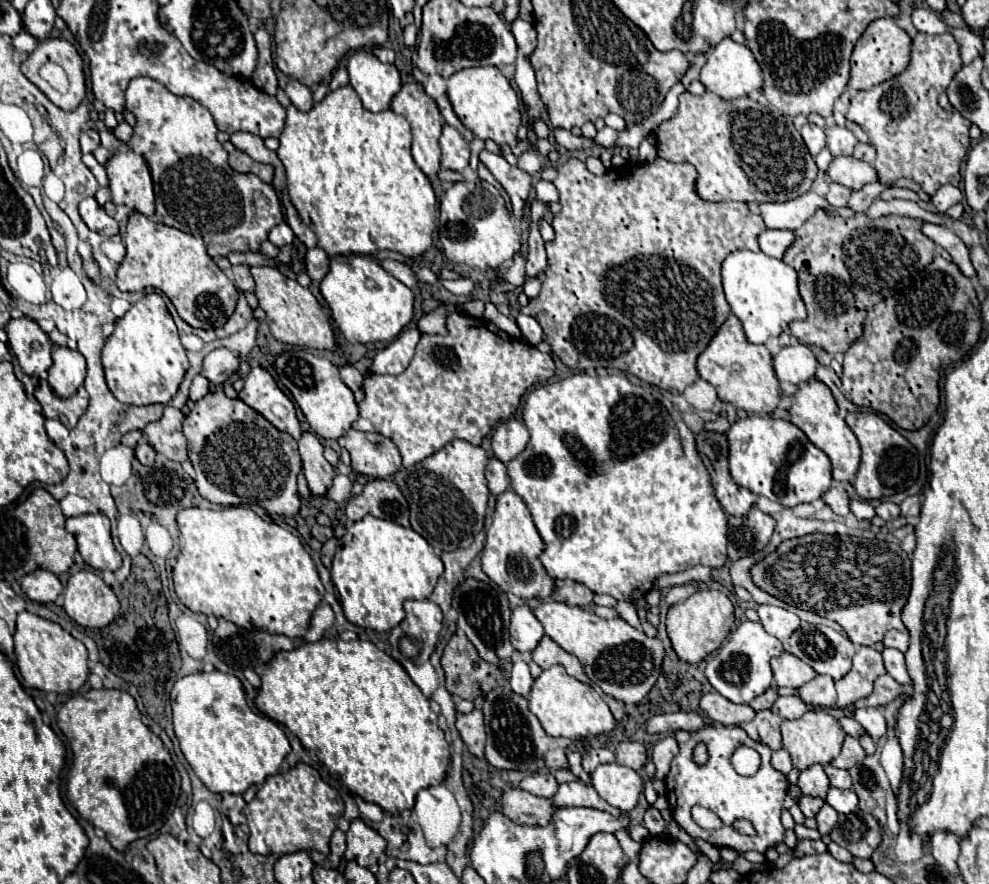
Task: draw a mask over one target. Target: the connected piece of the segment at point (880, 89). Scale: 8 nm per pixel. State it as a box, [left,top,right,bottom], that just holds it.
[847,33,971,197]

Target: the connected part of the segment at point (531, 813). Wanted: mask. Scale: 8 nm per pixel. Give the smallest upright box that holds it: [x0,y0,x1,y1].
[503,789,559,827]

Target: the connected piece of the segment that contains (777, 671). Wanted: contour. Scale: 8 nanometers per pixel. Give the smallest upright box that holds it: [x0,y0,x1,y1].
[771,651,817,689]

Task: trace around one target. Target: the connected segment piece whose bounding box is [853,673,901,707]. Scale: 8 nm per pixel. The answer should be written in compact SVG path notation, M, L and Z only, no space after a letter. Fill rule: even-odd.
M887 673L885 675L879 675L877 677L877 683L873 683L873 693L865 699L857 699L857 703L853 707L877 707L877 705L887 705L889 701L893 701L895 697L899 697L901 691L899 691L899 683L889 677Z

